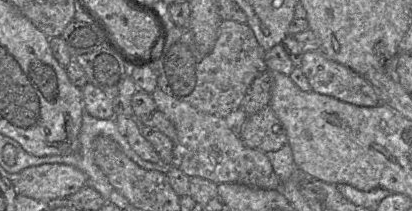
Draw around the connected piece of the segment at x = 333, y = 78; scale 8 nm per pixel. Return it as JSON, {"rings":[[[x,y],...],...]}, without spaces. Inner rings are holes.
{"rings":[[[321,50],[304,52],[300,68],[316,93],[357,106],[374,107],[380,104],[369,81],[327,58]]]}

